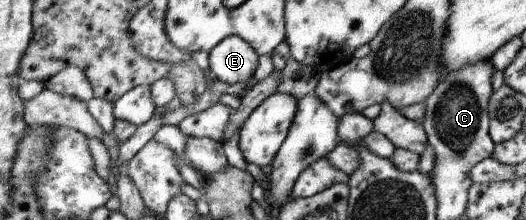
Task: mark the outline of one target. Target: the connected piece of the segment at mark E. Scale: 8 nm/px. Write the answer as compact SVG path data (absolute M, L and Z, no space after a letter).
M239 35L227 37L209 52L209 69L223 83L247 83L259 63L258 51Z

